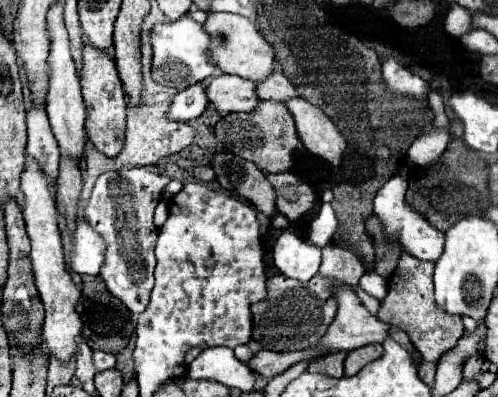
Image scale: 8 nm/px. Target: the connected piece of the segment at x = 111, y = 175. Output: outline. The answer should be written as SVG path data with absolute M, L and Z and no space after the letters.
M122 168L120 172L118 170L104 172L104 174L98 176L98 180L94 184L94 190L90 194L90 200L84 206L84 220L102 236L102 240L106 244L100 278L106 282L108 292L112 296L120 298L130 312L140 314L140 312L146 310L146 306L150 302L150 292L154 288L154 269L156 266L154 248L156 246L156 236L158 236L158 230L156 230L152 218L154 218L154 210L156 210L156 206L162 198L162 188L168 182L170 182L168 176L154 174L148 168Z

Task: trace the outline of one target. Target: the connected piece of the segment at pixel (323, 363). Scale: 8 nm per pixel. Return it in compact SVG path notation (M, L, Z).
M334 352L334 354L320 356L316 362L308 366L308 372L340 378L344 376L344 358L346 358L346 352Z

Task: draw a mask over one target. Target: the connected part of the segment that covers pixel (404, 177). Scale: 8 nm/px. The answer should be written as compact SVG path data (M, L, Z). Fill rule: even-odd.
M398 172L394 174L376 194L374 198L374 214L380 218L384 232L390 240L398 240L400 246L410 252L412 256L420 256L420 260L432 260L436 262L444 250L444 232L436 230L434 226L430 226L426 222L426 218L418 212L414 212L410 206L406 206L404 202L404 194L408 188L408 174L406 172Z

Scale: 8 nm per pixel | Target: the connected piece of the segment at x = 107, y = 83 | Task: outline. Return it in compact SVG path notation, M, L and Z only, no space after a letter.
M84 42L82 46L82 68L80 68L80 86L82 86L82 98L86 104L86 132L88 140L106 156L116 156L120 152L122 140L124 140L124 106L126 96L122 90L122 80L118 76L116 64L112 56L90 42Z

